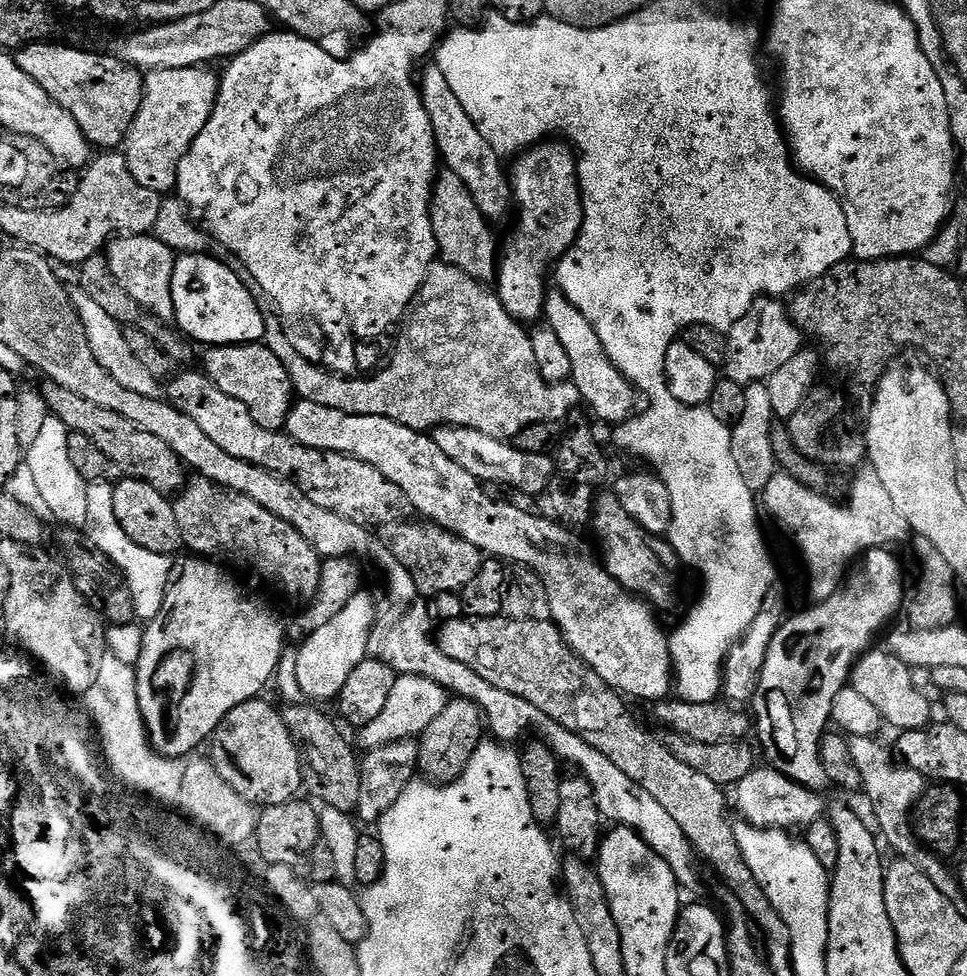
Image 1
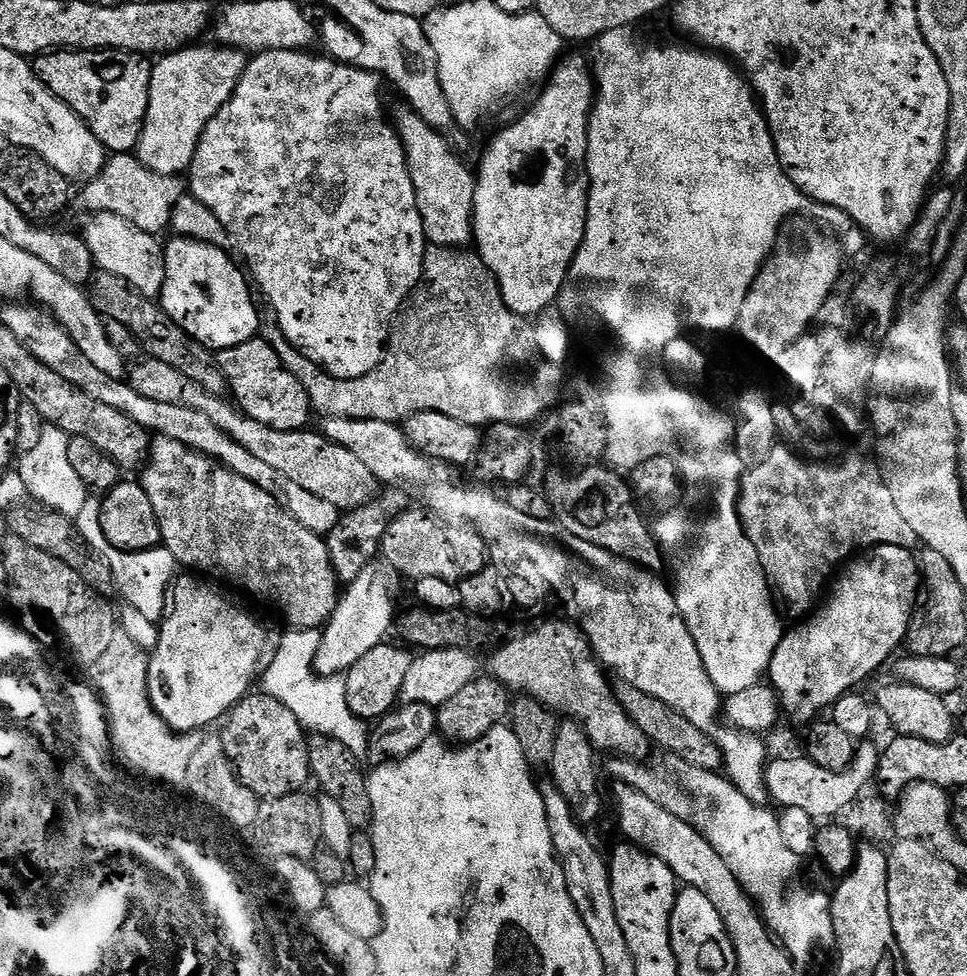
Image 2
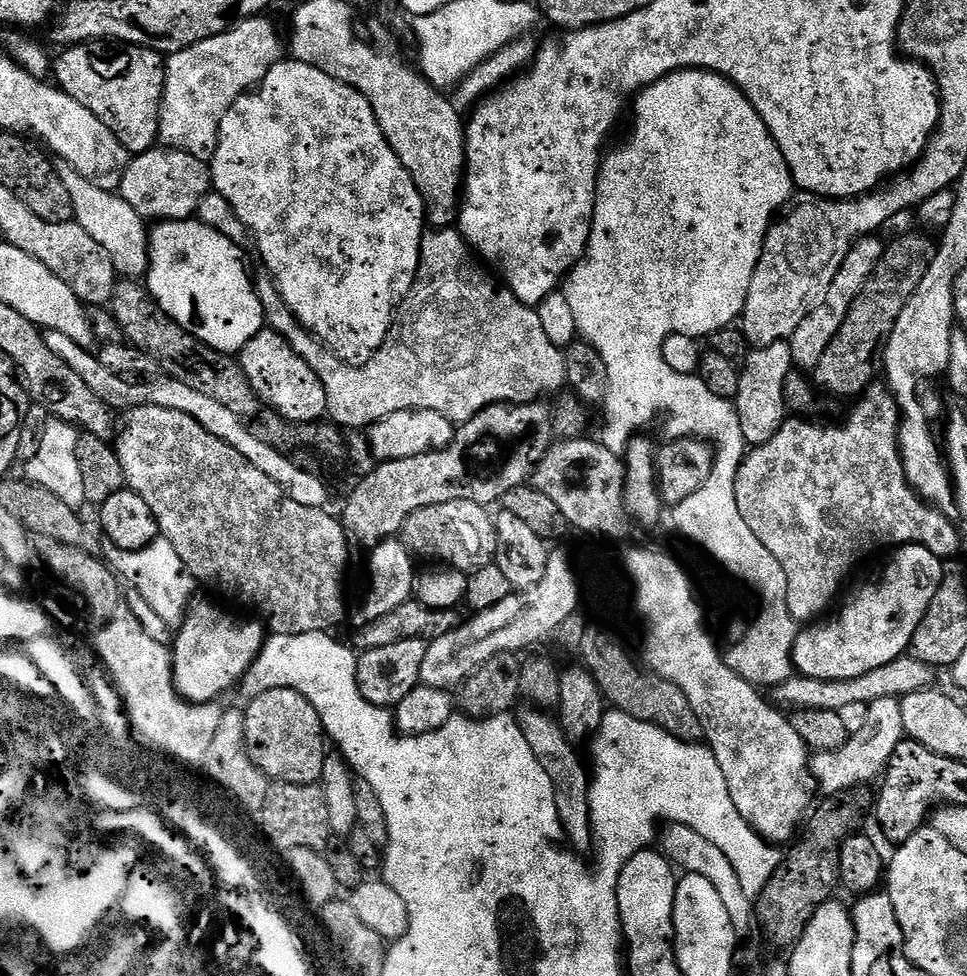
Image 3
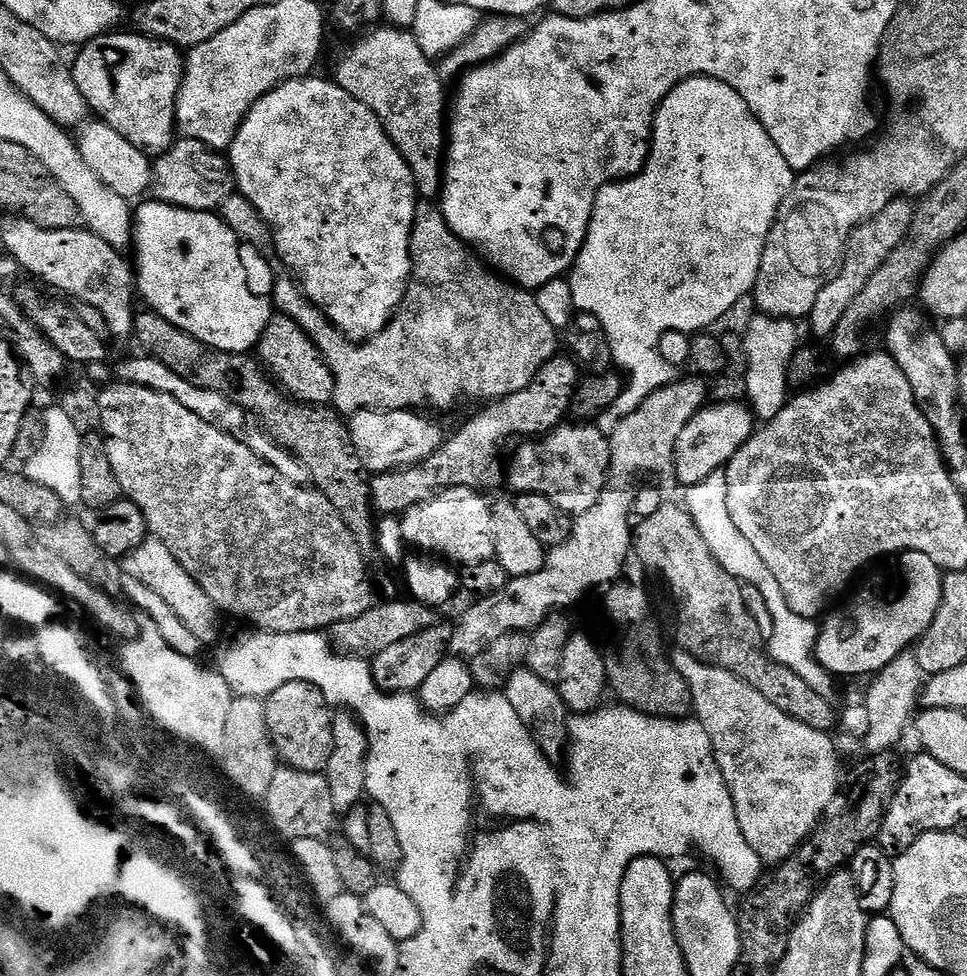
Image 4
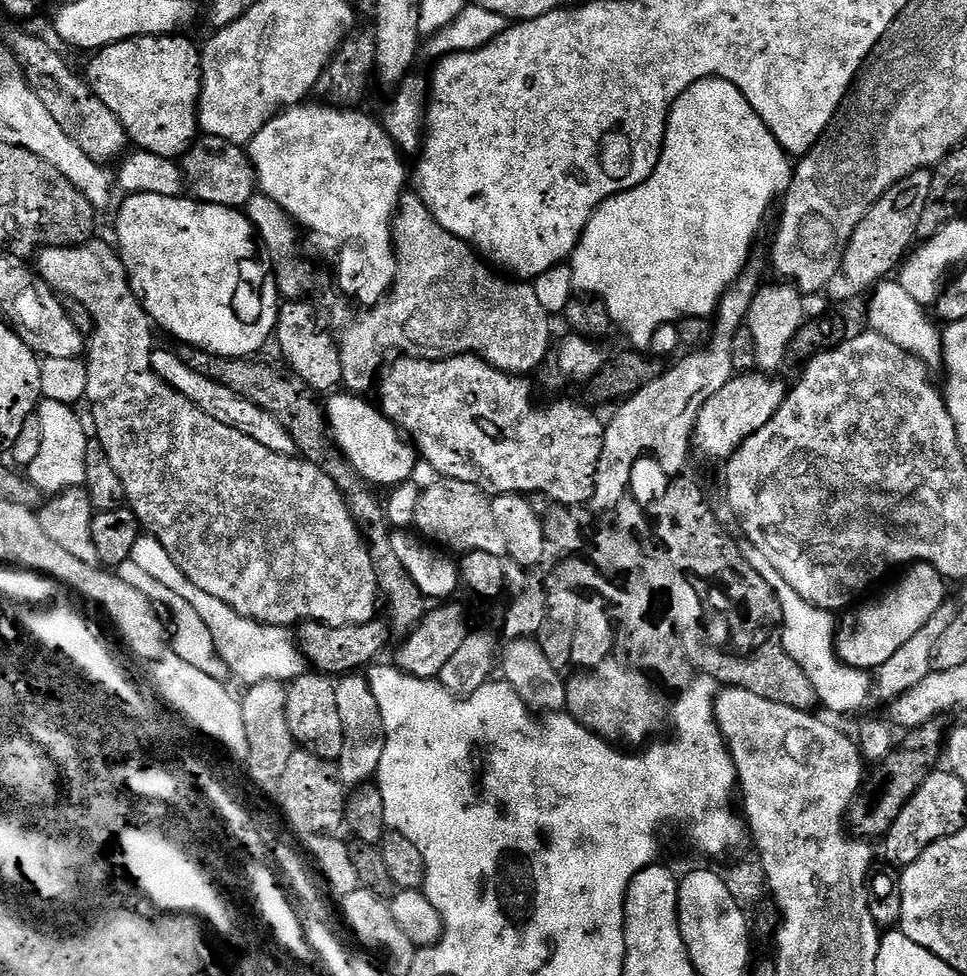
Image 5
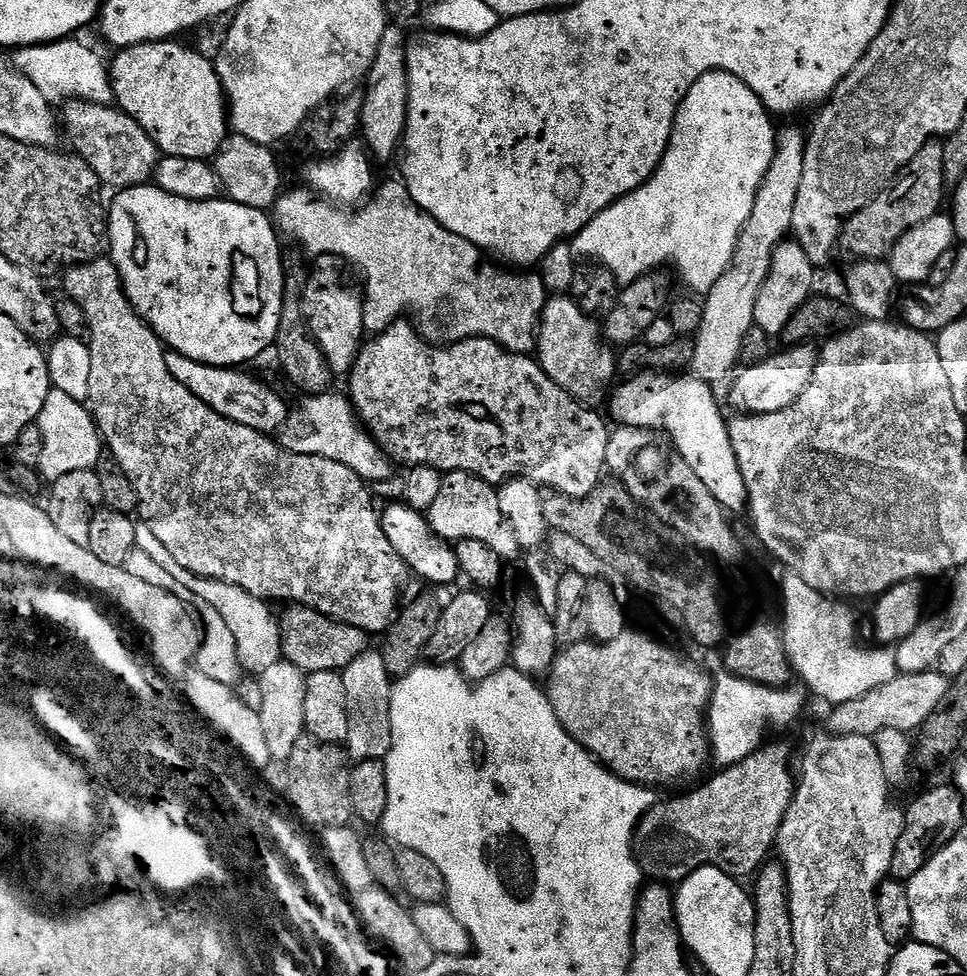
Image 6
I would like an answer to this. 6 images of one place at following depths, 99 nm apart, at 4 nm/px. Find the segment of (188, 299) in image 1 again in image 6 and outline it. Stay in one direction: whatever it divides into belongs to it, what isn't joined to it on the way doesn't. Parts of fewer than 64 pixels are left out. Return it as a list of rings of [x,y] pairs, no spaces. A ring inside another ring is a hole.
[[[151,183],[139,184],[136,188],[121,188],[115,193],[112,200],[112,208],[106,212],[106,248],[110,253],[110,259],[120,271],[120,281],[124,284],[124,292],[132,304],[132,309],[143,318],[145,324],[149,324],[159,338],[171,351],[182,354],[186,358],[194,358],[194,362],[213,364],[216,368],[231,368],[244,366],[247,360],[260,356],[264,351],[271,349],[276,343],[276,335],[280,329],[280,315],[282,314],[282,302],[284,301],[284,282],[286,279],[286,267],[280,261],[280,244],[276,241],[277,229],[274,220],[263,208],[251,208],[242,206],[238,202],[227,198],[214,200],[187,200],[178,198],[166,190],[153,186]]]

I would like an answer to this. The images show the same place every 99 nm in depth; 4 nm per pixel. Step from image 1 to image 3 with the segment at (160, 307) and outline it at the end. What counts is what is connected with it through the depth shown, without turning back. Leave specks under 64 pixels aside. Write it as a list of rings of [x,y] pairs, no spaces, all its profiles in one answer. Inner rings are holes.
[[[60,162],[56,164],[56,172],[70,190],[70,202],[74,223],[82,226],[106,254],[110,254],[110,262],[114,262],[117,273],[124,278],[144,278],[148,275],[148,233],[149,225],[144,217],[130,206],[118,194],[103,192],[98,186],[86,182],[78,170],[71,168],[69,164]]]

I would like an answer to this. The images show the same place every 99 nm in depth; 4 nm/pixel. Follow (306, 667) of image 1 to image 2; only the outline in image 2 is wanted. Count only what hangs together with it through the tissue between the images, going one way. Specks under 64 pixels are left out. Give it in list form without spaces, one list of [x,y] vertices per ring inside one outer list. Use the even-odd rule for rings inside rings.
[[[373,562],[362,570],[362,574],[352,584],[343,589],[332,617],[322,629],[320,645],[316,651],[317,673],[321,676],[334,676],[345,673],[374,646],[389,639],[388,631],[393,631],[397,619],[396,595],[400,592],[402,577],[387,562]]]

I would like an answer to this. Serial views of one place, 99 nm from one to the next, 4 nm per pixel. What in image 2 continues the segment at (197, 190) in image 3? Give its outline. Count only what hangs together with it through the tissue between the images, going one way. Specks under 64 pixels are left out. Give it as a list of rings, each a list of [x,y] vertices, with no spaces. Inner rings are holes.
[[[116,154],[105,163],[104,170],[83,185],[80,204],[88,214],[110,212],[126,218],[138,230],[160,234],[172,223],[178,198],[186,195],[186,184],[180,176],[167,176],[150,170],[132,154]]]

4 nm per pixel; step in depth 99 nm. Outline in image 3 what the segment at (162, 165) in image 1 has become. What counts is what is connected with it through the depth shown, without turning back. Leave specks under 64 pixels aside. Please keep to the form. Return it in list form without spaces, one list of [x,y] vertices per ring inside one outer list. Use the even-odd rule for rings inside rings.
[[[261,14],[259,16],[252,16],[249,20],[242,20],[239,24],[229,28],[227,32],[218,34],[214,38],[206,38],[202,42],[198,42],[194,46],[190,46],[186,50],[181,52],[173,52],[167,57],[164,65],[164,97],[160,103],[160,138],[159,143],[163,147],[176,148],[180,152],[189,152],[192,156],[198,156],[201,158],[211,157],[212,151],[216,148],[216,144],[220,141],[220,123],[222,118],[226,114],[226,110],[230,110],[230,106],[234,106],[234,102],[243,96],[245,92],[257,87],[260,81],[263,80],[264,75],[267,74],[275,64],[279,64],[282,59],[282,53],[280,53],[280,36],[276,33],[274,25],[268,21],[267,15]]]

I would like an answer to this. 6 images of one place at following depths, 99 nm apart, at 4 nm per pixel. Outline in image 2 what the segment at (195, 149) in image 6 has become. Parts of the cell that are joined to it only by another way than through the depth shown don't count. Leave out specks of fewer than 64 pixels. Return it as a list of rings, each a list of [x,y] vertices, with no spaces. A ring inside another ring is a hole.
[[[53,50],[34,60],[36,75],[49,90],[70,110],[77,112],[90,126],[104,148],[112,154],[128,154],[140,143],[140,135],[146,122],[146,110],[150,106],[150,78],[153,61],[139,52],[77,52],[75,50]]]

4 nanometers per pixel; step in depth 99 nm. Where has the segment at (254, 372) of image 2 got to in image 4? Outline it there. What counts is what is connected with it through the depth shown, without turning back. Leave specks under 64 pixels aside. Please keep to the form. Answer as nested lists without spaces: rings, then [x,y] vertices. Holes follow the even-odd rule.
[[[279,314],[273,315],[268,321],[266,330],[260,336],[258,345],[258,359],[264,365],[269,376],[291,399],[301,404],[329,405],[334,394],[333,374],[322,354],[314,346],[314,342],[305,334],[296,322]]]

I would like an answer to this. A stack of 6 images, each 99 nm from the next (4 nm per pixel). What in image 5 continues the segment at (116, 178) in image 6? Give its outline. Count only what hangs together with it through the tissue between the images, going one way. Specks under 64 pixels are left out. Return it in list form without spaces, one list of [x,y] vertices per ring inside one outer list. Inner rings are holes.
[[[16,32],[10,39],[10,47],[34,94],[42,98],[42,106],[46,106],[54,122],[58,122],[58,126],[62,126],[62,130],[66,130],[66,134],[70,134],[70,138],[74,138],[74,142],[78,142],[79,148],[92,160],[108,166],[111,160],[119,161],[129,151],[126,130],[122,122],[114,118],[110,106],[94,94],[83,75],[72,73],[71,66],[54,49],[48,48],[46,41],[35,40],[28,32]]]

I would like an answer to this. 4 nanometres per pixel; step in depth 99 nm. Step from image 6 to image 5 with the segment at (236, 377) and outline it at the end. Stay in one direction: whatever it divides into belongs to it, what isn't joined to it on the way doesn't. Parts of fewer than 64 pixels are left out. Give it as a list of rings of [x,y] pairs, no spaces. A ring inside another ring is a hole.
[[[157,347],[152,354],[152,369],[158,374],[158,378],[162,378],[162,382],[178,390],[178,394],[190,398],[190,402],[197,404],[210,418],[218,418],[218,422],[226,426],[234,426],[234,430],[254,438],[254,442],[262,442],[266,450],[274,450],[278,454],[287,456],[297,455],[296,443],[294,438],[290,438],[290,430],[286,430],[286,426],[274,414],[262,410],[262,406],[242,398],[234,390],[206,378],[206,374],[198,374],[198,370],[190,370],[190,366],[186,366],[179,351],[167,352],[166,349]]]

